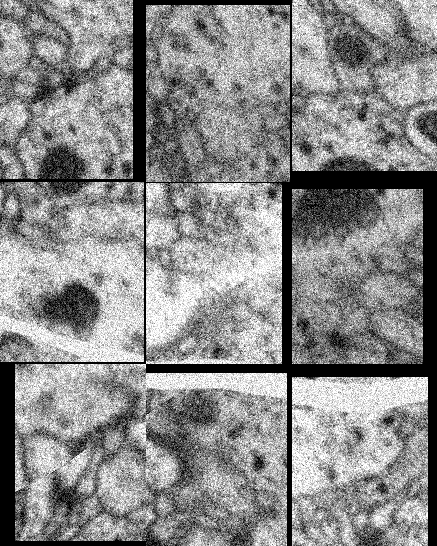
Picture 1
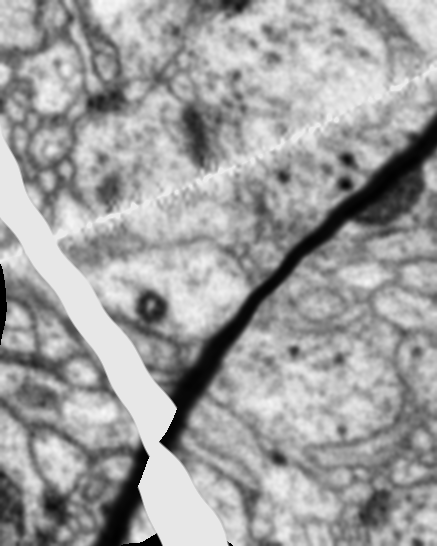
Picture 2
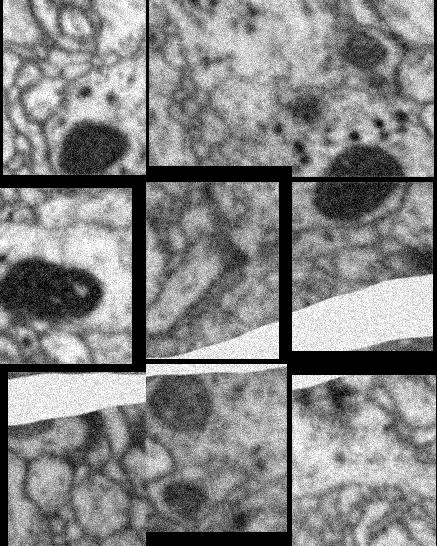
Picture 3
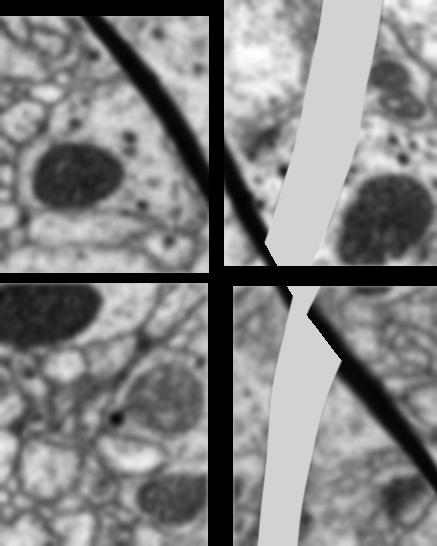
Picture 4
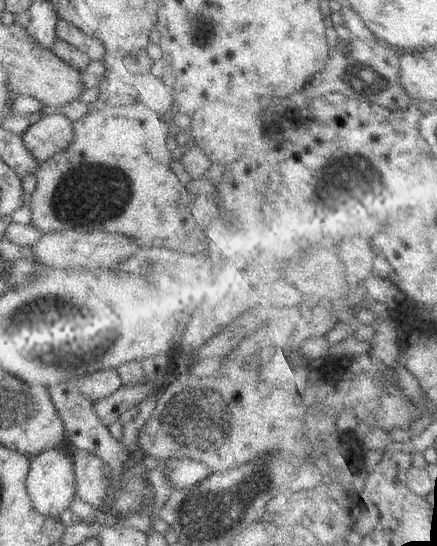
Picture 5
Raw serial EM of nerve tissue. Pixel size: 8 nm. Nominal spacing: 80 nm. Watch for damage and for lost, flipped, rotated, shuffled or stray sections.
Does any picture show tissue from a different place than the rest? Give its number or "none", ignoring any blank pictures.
none

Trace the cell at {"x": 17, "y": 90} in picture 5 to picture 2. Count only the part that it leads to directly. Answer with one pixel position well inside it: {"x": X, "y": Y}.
{"x": 6, "y": 13}

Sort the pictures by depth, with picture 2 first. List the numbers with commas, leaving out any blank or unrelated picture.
2, 1, 3, 4, 5

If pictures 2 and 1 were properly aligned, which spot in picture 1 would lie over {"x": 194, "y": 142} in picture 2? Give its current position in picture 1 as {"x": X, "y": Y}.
{"x": 156, "y": 135}

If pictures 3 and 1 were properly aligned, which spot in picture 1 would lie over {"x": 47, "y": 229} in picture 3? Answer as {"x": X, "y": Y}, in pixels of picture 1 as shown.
{"x": 45, "y": 241}

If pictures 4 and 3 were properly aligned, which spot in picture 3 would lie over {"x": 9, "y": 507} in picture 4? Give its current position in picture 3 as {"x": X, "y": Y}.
{"x": 68, "y": 538}

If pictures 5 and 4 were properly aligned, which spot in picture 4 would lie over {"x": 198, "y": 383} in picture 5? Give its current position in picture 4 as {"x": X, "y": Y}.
{"x": 166, "y": 360}

